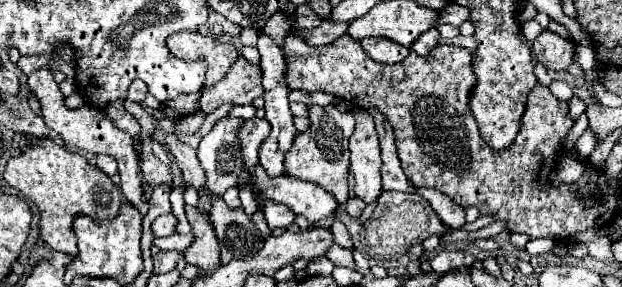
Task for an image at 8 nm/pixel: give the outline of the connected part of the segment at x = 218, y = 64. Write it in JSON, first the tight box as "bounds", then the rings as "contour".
{"bounds":[167,33,237,83],"contour":[[[183,33],[183,35],[171,35],[167,39],[169,51],[185,61],[193,59],[205,59],[207,61],[207,83],[217,83],[237,61],[237,51],[229,43],[219,43],[211,37],[205,37],[201,33]]]}

